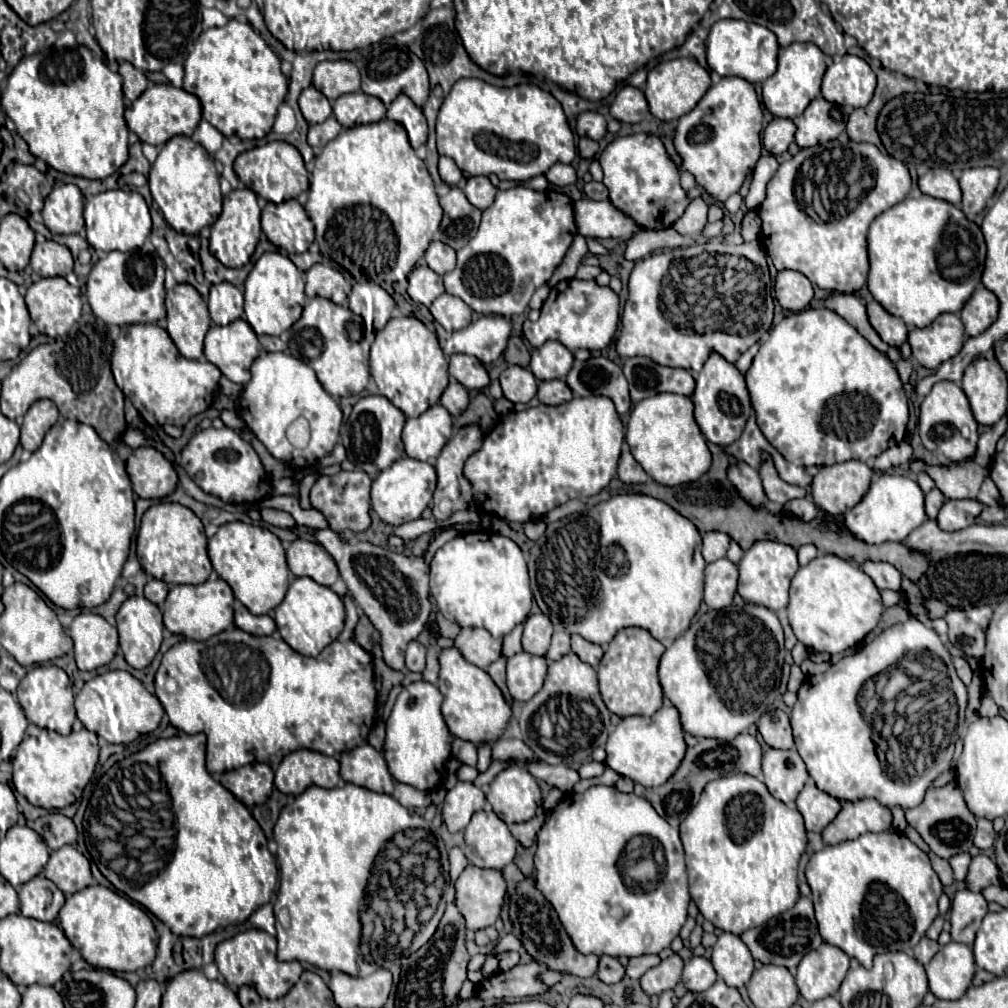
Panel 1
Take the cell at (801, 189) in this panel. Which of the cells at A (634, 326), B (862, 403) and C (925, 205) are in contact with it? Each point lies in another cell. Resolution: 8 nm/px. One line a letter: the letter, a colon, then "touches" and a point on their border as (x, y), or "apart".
A: touches (762, 247)
B: apart
C: touches (867, 232)

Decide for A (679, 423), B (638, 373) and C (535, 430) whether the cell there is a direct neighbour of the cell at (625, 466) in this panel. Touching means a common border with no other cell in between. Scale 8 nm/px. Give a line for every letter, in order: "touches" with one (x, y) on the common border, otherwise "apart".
A: touches (637, 460)
B: apart
C: touches (619, 458)

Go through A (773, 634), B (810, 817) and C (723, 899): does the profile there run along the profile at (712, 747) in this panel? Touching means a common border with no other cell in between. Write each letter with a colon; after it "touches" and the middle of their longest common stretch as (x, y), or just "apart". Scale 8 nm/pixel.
A: touches (724, 740)
B: apart
C: touches (717, 779)

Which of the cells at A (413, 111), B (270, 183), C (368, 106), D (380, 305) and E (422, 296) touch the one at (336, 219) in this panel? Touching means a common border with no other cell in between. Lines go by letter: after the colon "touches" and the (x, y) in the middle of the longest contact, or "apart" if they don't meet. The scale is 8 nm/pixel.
A: touches (405, 131)
B: touches (308, 182)
C: touches (364, 123)
D: touches (365, 281)
E: touches (414, 267)

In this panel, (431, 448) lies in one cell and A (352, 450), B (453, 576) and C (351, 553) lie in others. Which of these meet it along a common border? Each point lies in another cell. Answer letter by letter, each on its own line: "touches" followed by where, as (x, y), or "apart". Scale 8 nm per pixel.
A: touches (401, 438)
B: apart
C: apart

